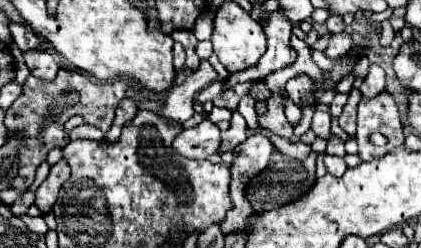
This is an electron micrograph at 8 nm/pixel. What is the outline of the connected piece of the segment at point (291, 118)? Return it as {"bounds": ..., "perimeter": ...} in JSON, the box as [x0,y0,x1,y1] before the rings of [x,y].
{"bounds":[282,89,302,126],"perimeter":[[[283,89],[284,92],[282,92],[283,97],[285,97],[285,115],[287,117],[287,120],[289,123],[291,123],[293,126],[295,126],[302,118],[302,111],[301,108],[295,105],[293,101],[291,101],[285,92],[286,90]]]}

